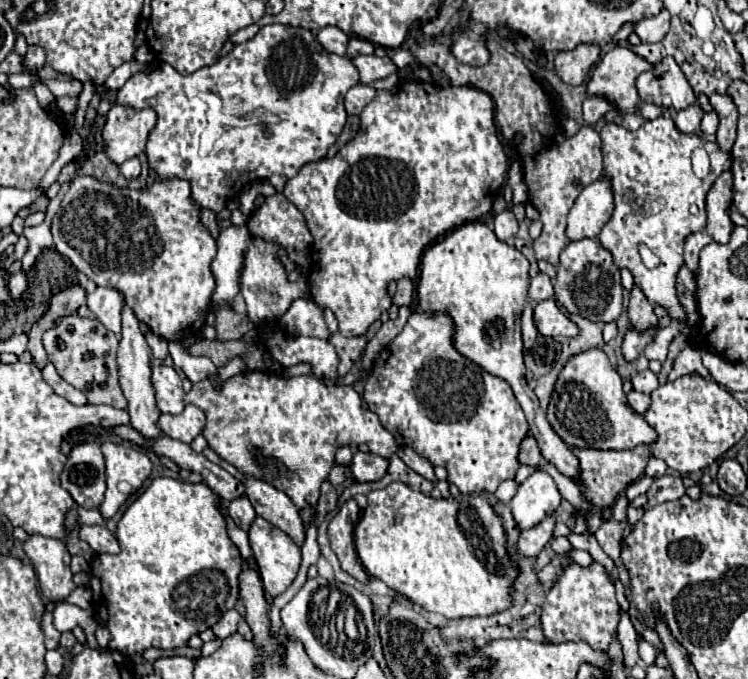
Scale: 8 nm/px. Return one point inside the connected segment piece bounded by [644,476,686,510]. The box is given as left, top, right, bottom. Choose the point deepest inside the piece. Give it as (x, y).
(666, 488)

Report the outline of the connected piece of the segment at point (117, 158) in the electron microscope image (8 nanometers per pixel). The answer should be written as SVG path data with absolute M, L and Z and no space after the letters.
M114 104L102 126L104 152L114 164L122 164L128 158L144 152L150 130L156 126L156 112L152 108L134 110Z

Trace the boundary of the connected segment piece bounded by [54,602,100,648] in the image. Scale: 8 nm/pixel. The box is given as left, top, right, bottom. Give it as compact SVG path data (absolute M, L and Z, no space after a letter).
M62 602L60 606L54 608L54 626L58 632L72 632L76 626L80 626L86 632L88 646L100 648L96 638L94 638L94 632L98 628L98 620L96 620L94 610L84 610L80 606Z

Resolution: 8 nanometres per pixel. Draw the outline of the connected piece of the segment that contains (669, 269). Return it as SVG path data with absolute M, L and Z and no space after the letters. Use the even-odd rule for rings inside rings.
M668 114L656 120L644 122L638 130L626 130L616 124L604 124L600 128L604 168L602 174L612 182L614 212L612 218L602 228L598 240L604 246L618 268L628 268L634 282L642 288L648 302L660 304L670 310L672 318L684 320L684 310L676 298L676 274L684 262L684 238L706 226L706 194L712 182L732 166L732 156L722 152L716 142L702 142L696 134L684 134L676 130ZM694 148L706 148L710 154L710 174L696 178L690 164L690 154ZM644 242L658 258L660 266L648 270L638 254L638 244Z

